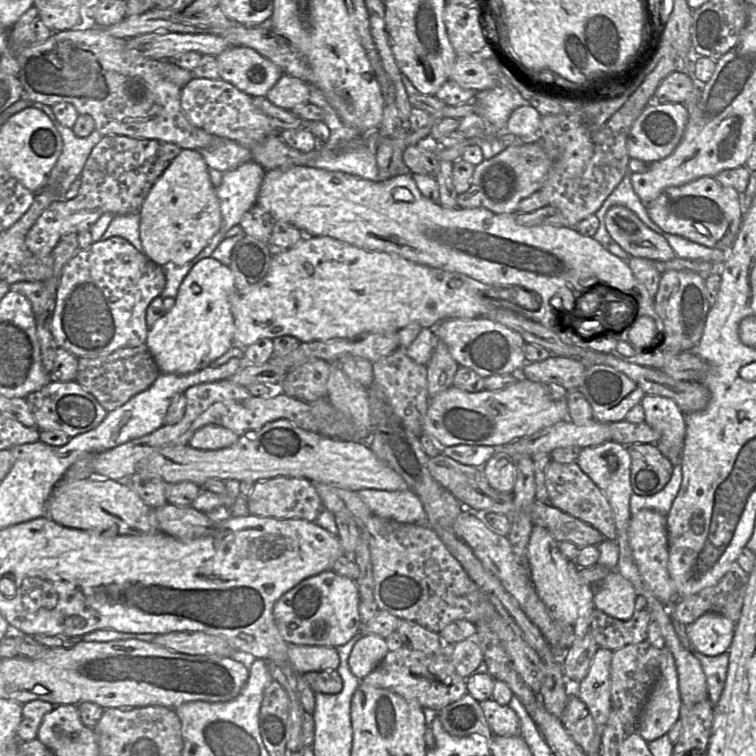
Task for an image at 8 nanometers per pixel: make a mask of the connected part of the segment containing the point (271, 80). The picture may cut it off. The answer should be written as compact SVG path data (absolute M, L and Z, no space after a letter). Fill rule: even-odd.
M230 46L216 56L220 79L251 97L265 97L283 72L254 49Z

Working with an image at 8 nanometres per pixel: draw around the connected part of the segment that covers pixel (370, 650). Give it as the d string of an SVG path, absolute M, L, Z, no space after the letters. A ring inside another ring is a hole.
M366 634L353 646L348 659L350 671L358 679L372 672L389 652L386 639Z

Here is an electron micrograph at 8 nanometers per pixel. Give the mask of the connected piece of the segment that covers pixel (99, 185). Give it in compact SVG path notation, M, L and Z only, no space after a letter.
M121 135L102 137L81 171L78 195L70 200L55 201L44 210L26 235L28 250L36 255L50 254L63 237L89 230L104 213L127 215L140 212L154 182L181 150L173 143L154 139Z

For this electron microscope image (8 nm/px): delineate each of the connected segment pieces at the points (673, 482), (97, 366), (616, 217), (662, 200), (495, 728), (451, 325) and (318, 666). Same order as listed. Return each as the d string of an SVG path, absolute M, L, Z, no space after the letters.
M678 464L674 466L668 483L659 492L648 496L633 493L630 498L631 515L641 509L650 509L667 516L680 489L682 477L682 465Z
M145 345L118 349L111 354L97 358L78 358L75 382L93 395L107 412L111 412L148 389L159 374L160 370Z
M615 205L605 216L606 229L612 240L632 257L666 262L676 254L660 234L648 228L630 209Z
M711 176L667 188L647 204L646 209L651 220L663 231L725 251L735 242L745 214L742 194L731 187L723 186Z
M493 699L483 700L479 705L494 735L505 737L521 735L520 719L508 705L502 706Z
M486 317L446 319L433 329L433 333L447 346L451 356L460 367L470 368L484 378L493 375L519 374L526 363L524 354L526 343L521 335Z
M288 644L288 661L300 673L337 670L340 659L336 648Z

